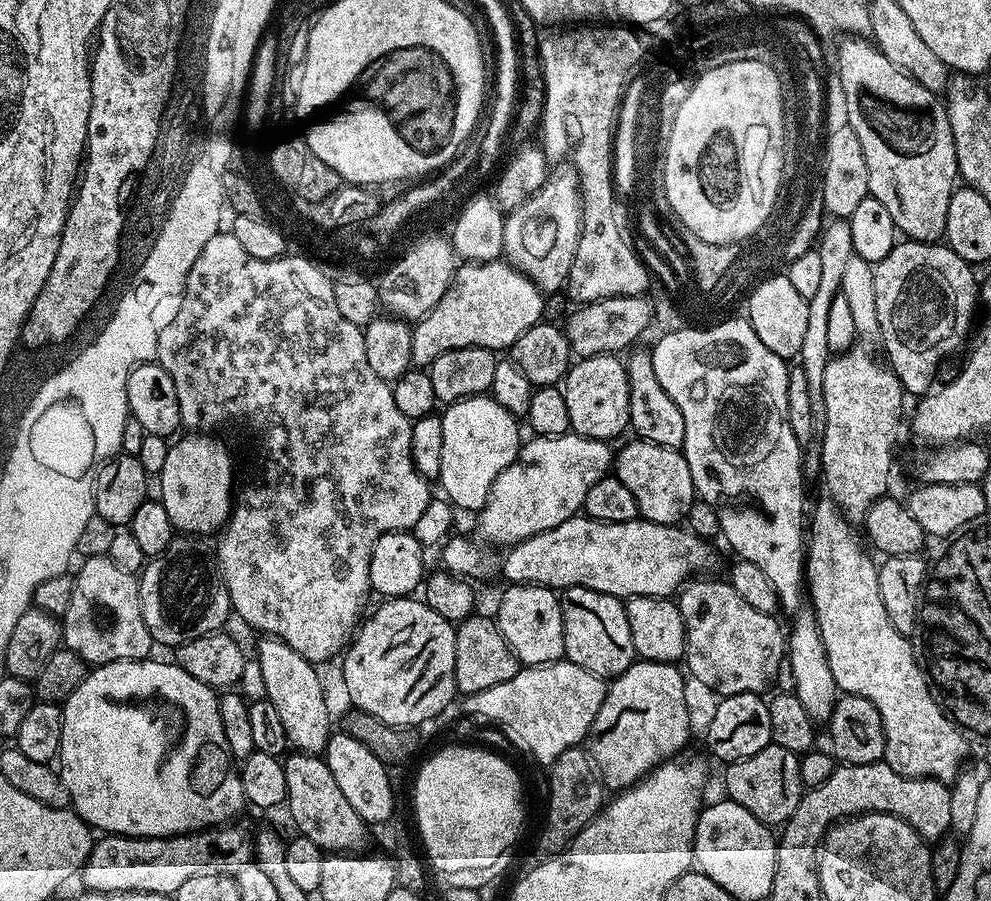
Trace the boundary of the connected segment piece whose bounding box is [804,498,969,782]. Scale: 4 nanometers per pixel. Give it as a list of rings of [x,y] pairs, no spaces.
[[[821,498],[813,508],[811,505],[806,520],[806,596],[812,599],[810,607],[816,615],[822,646],[826,648],[830,674],[834,674],[834,682],[841,693],[861,696],[874,702],[874,710],[878,710],[884,727],[883,763],[898,770],[898,774],[903,776],[929,776],[951,782],[969,759],[965,733],[948,719],[932,696],[917,649],[916,652],[912,649],[913,641],[894,630],[894,622],[890,622],[886,606],[882,606],[882,594],[878,590],[880,569],[877,561],[868,557],[869,549],[862,543],[861,533],[856,533],[852,528],[855,527],[840,513],[839,506],[833,500]]]

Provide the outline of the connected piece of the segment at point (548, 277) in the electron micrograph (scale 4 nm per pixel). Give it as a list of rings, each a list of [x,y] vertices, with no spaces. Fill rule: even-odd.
[[[553,167],[544,183],[505,215],[502,256],[527,280],[536,284],[541,293],[549,294],[559,288],[561,291],[567,285],[579,237],[580,189],[576,169]]]

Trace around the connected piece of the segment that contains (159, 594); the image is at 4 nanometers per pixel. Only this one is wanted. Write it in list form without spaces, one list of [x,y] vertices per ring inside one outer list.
[[[192,534],[173,535],[170,546],[166,546],[166,550],[162,550],[160,556],[151,557],[139,573],[138,603],[142,606],[144,628],[150,630],[152,639],[157,645],[179,646],[199,636],[221,631],[228,616],[230,617],[232,603],[228,597],[228,587],[224,575],[220,572],[216,553],[200,540],[203,539]]]

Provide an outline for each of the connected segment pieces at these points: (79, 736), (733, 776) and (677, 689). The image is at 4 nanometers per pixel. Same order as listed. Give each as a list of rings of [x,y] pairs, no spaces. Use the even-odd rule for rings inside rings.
[[[151,659],[112,660],[109,664],[93,667],[93,672],[91,669],[85,675],[81,684],[68,695],[67,700],[63,701],[62,704],[64,717],[62,718],[62,746],[58,757],[58,771],[66,790],[70,794],[72,799],[71,807],[76,815],[93,829],[99,830],[101,828],[101,833],[104,834],[134,836],[137,838],[182,836],[199,832],[209,826],[223,825],[225,822],[231,821],[228,820],[231,816],[238,815],[243,808],[246,808],[240,774],[234,767],[232,751],[228,749],[228,743],[226,742],[226,734],[222,734],[222,714],[218,714],[220,696],[217,689],[198,682],[198,678],[186,674],[186,670],[179,668],[175,662],[163,664],[160,660]],[[152,699],[160,700],[157,702],[152,716],[148,712],[140,712],[136,716],[135,710],[132,709],[132,704],[148,704]]]
[[[770,743],[750,757],[729,763],[722,772],[727,799],[750,810],[754,818],[769,826],[783,825],[798,810],[798,802],[806,787],[800,780],[800,759],[797,753]]]
[[[637,659],[607,685],[604,701],[592,723],[592,737],[586,744],[586,751],[592,757],[605,789],[633,787],[641,783],[653,768],[659,768],[661,764],[683,753],[680,751],[688,740],[688,696],[684,693],[685,673],[680,673],[678,669],[676,664]]]

